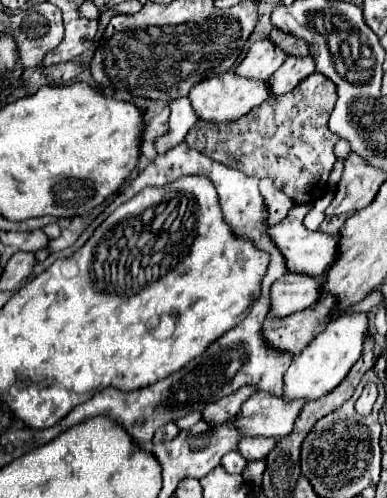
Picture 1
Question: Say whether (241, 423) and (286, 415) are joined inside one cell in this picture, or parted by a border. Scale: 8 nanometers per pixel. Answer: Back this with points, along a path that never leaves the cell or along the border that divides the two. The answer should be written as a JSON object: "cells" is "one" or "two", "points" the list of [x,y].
{"cells":"one","points":[[264,428]]}

